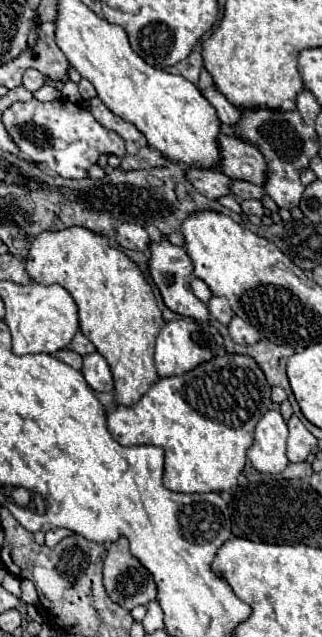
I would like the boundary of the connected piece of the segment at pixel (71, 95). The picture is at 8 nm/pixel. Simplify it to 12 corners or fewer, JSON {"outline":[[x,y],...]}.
{"outline":[[66,81],[60,93],[66,101],[82,105],[78,85]]}

